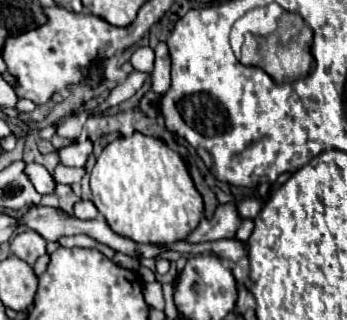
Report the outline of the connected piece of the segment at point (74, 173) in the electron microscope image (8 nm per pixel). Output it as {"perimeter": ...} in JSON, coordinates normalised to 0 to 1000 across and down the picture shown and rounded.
{"perimeter":[[[167,516],[150,541],[150,553],[161,559],[161,572],[190,572],[190,578],[207,578],[207,572],[225,572],[231,559],[242,553],[248,531],[242,522],[196,522],[190,516]]]}

